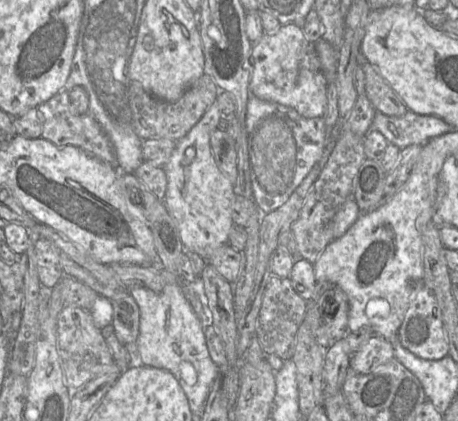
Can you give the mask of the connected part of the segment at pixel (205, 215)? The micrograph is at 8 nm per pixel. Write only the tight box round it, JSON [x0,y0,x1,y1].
[163,101,234,260]

